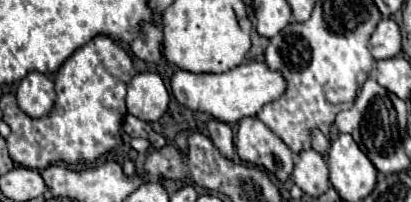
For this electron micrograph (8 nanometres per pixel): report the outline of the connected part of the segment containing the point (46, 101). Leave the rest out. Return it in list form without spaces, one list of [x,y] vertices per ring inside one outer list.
[[[30,72],[18,86],[18,106],[30,118],[42,118],[52,112],[56,92],[54,82],[40,72]]]

